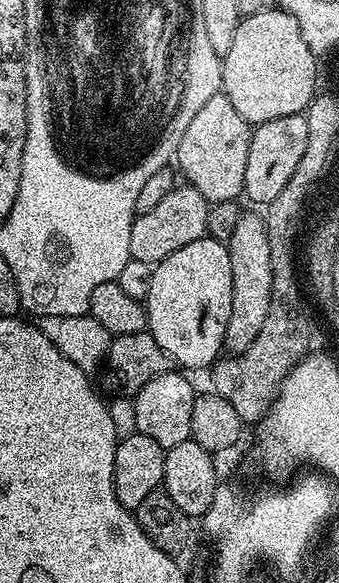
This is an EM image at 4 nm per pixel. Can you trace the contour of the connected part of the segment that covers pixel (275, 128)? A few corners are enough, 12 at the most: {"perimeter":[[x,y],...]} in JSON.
{"perimeter":[[303,113],[254,126],[243,193],[265,207],[289,183],[309,123]]}

